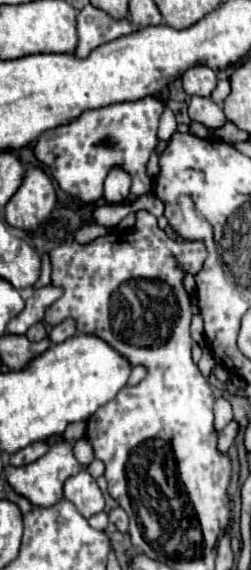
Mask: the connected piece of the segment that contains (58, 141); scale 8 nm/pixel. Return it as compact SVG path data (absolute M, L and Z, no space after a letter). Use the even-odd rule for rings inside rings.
M168 88L160 90L162 98L146 96L136 102L118 102L100 110L86 110L80 118L46 130L34 148L36 158L50 168L52 176L60 184L64 192L78 198L84 204L92 204L102 198L104 178L112 166L122 166L126 172L132 174L132 194L142 196L148 194L152 188L152 180L146 174L146 162L154 152L158 138L158 120L168 102ZM108 140L106 144L98 146L98 142Z

